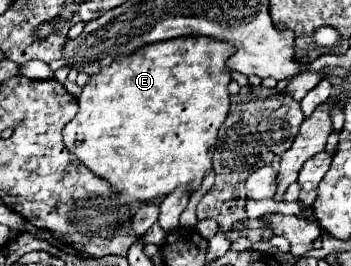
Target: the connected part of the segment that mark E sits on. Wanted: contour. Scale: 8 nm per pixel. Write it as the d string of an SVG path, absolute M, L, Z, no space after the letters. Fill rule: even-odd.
M200 35L200 37L176 37L170 41L160 41L156 45L144 45L142 49L136 49L136 53L124 53L120 55L116 61L112 61L112 65L100 69L100 73L90 75L88 83L84 85L82 95L78 97L80 103L80 113L74 117L74 121L70 121L64 127L64 143L66 147L96 175L104 177L106 181L110 181L114 185L116 191L126 193L130 197L136 197L140 201L150 201L156 195L168 195L170 191L174 191L176 187L190 187L192 191L196 191L206 175L206 171L212 169L212 155L216 151L216 143L218 143L218 129L224 123L226 115L228 115L228 107L230 107L230 93L228 93L228 83L232 81L230 77L230 69L226 67L226 61L230 55L234 55L234 47L230 43Z

